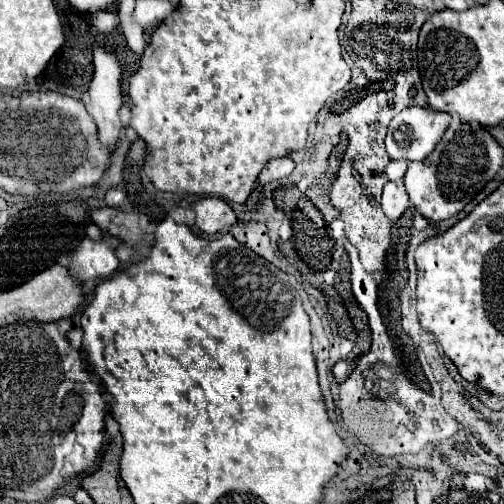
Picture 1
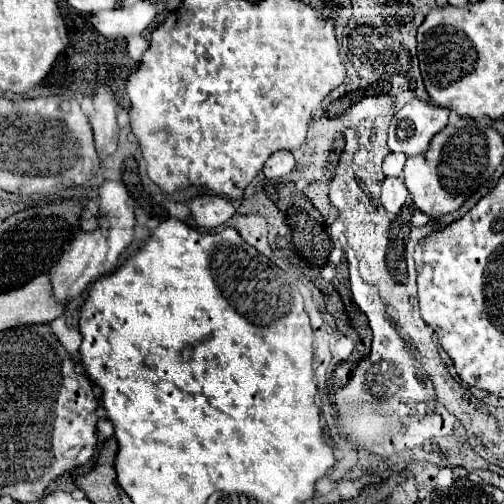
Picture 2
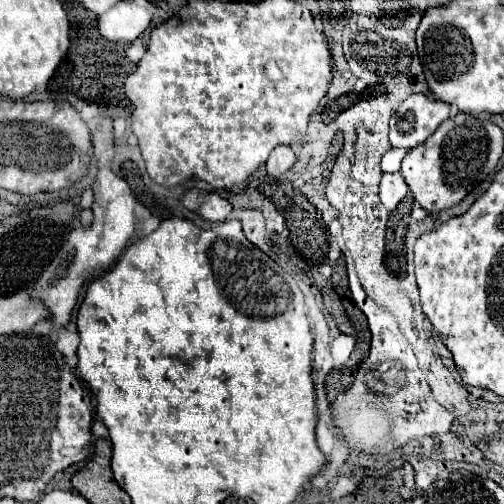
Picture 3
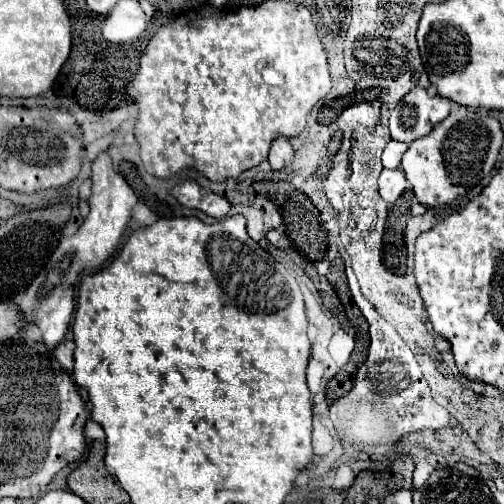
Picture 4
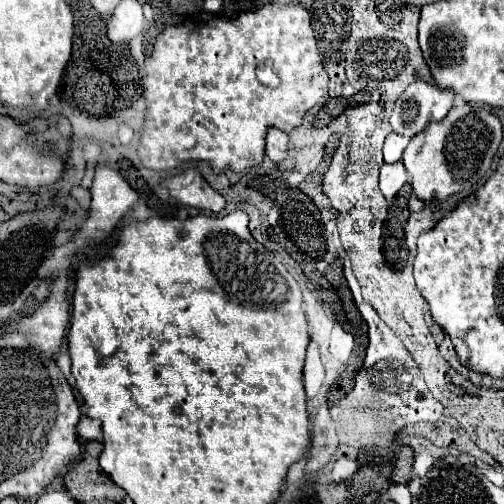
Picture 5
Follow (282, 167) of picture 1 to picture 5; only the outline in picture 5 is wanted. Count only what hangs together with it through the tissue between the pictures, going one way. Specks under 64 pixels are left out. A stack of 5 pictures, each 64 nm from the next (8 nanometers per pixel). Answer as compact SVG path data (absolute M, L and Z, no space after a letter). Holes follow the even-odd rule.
M268 130L268 136L266 136L266 154L276 162L280 164L284 158L286 158L286 150L288 150L288 134L282 132L282 130Z

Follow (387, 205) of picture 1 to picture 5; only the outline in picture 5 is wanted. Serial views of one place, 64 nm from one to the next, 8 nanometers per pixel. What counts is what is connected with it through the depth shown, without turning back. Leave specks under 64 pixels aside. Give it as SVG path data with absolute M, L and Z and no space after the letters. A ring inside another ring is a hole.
M402 162L394 164L382 164L380 168L380 190L386 198L394 198L396 192L406 184L408 174Z

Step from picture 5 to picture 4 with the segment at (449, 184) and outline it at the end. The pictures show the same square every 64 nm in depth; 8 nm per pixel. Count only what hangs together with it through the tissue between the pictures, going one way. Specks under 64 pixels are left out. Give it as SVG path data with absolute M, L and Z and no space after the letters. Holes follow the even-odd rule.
M460 106L456 112L452 110L446 120L436 124L428 136L422 136L408 146L402 156L402 170L420 204L442 206L462 196L468 188L476 186L492 172L500 146L500 122L486 112L480 112L478 108Z

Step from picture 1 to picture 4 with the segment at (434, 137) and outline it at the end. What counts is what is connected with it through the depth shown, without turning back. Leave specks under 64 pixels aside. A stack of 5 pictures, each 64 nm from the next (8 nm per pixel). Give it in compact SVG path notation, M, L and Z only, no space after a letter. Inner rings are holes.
M412 88L390 114L390 134L394 140L412 142L426 136L436 122L442 122L450 110L452 100L430 94L426 88Z

